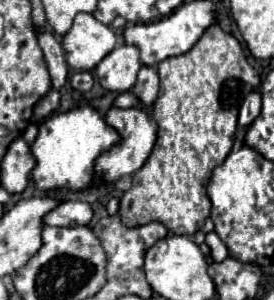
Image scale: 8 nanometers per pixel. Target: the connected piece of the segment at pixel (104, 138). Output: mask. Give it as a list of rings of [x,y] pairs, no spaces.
[[[83,106],[65,114],[55,114],[39,126],[39,136],[31,144],[31,152],[37,160],[31,176],[39,190],[83,190],[93,186],[93,164],[95,158],[109,150],[119,140],[119,134],[105,124],[105,120],[91,108]]]

